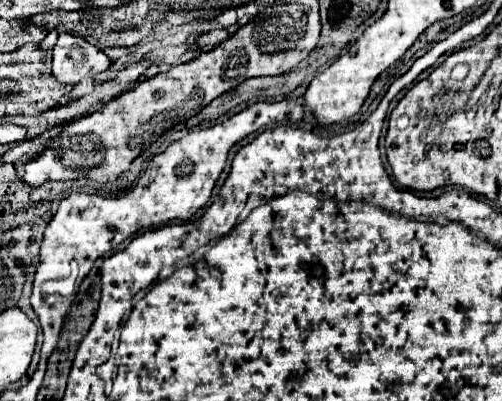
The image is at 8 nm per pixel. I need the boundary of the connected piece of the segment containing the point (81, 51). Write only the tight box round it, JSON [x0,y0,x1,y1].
[53,33,111,85]

